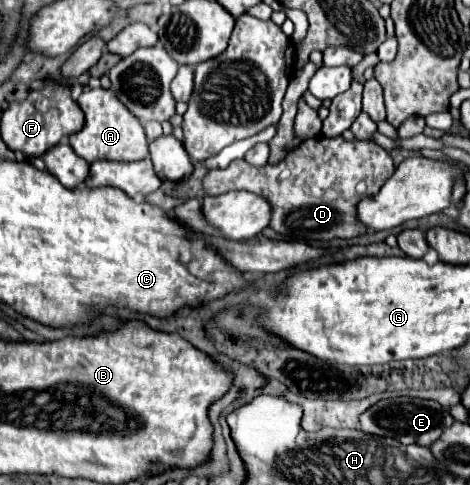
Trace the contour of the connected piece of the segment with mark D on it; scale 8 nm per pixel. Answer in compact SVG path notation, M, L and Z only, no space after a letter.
M316 136L304 140L274 166L266 164L256 168L244 160L234 160L228 168L210 170L204 178L204 188L210 196L230 190L248 190L264 196L272 204L270 228L286 238L334 240L366 234L368 228L356 220L356 204L366 196L376 194L392 174L392 158L378 144L360 140L346 142L342 136Z

